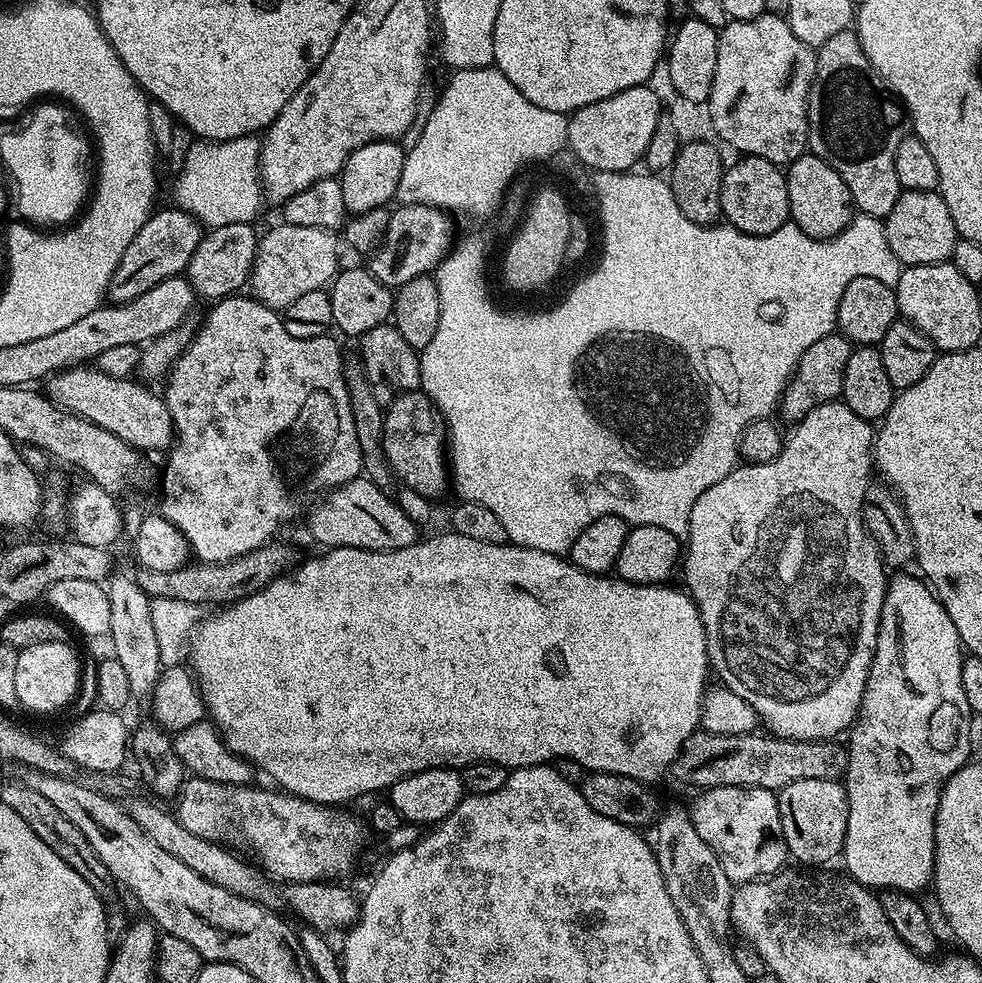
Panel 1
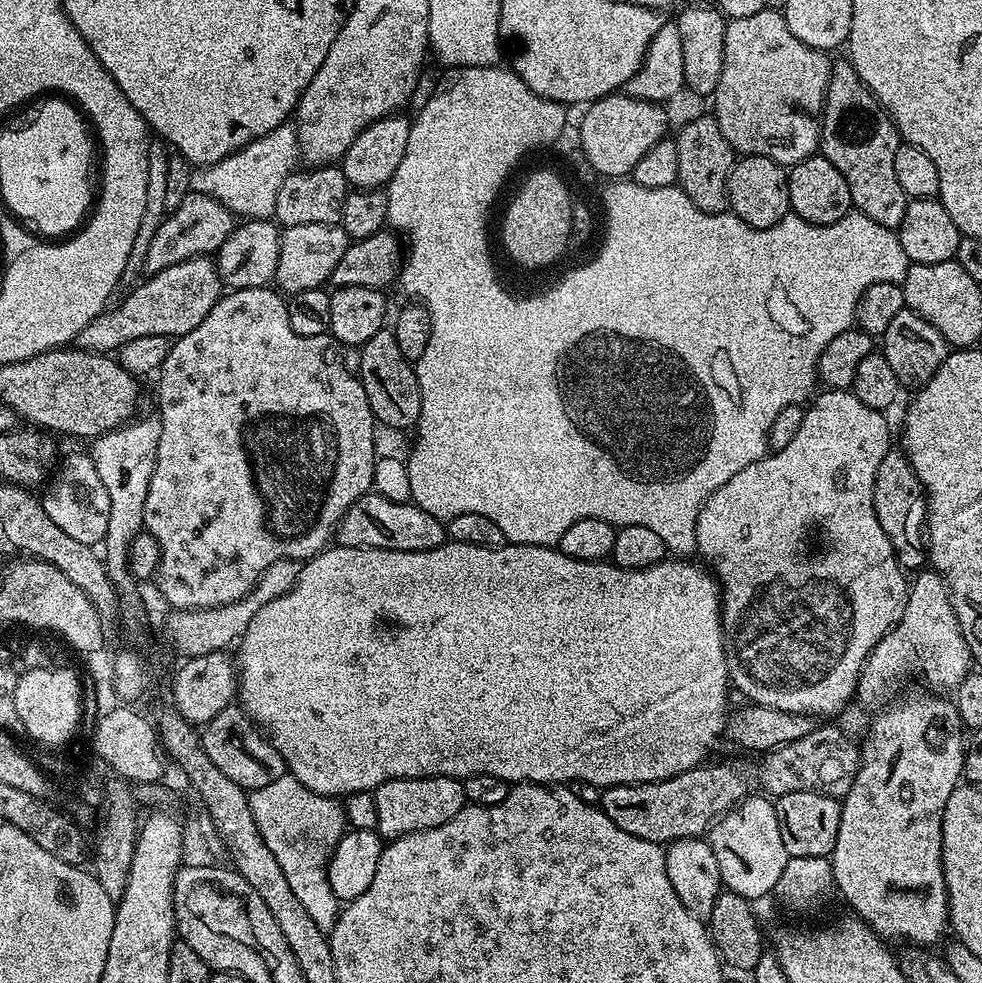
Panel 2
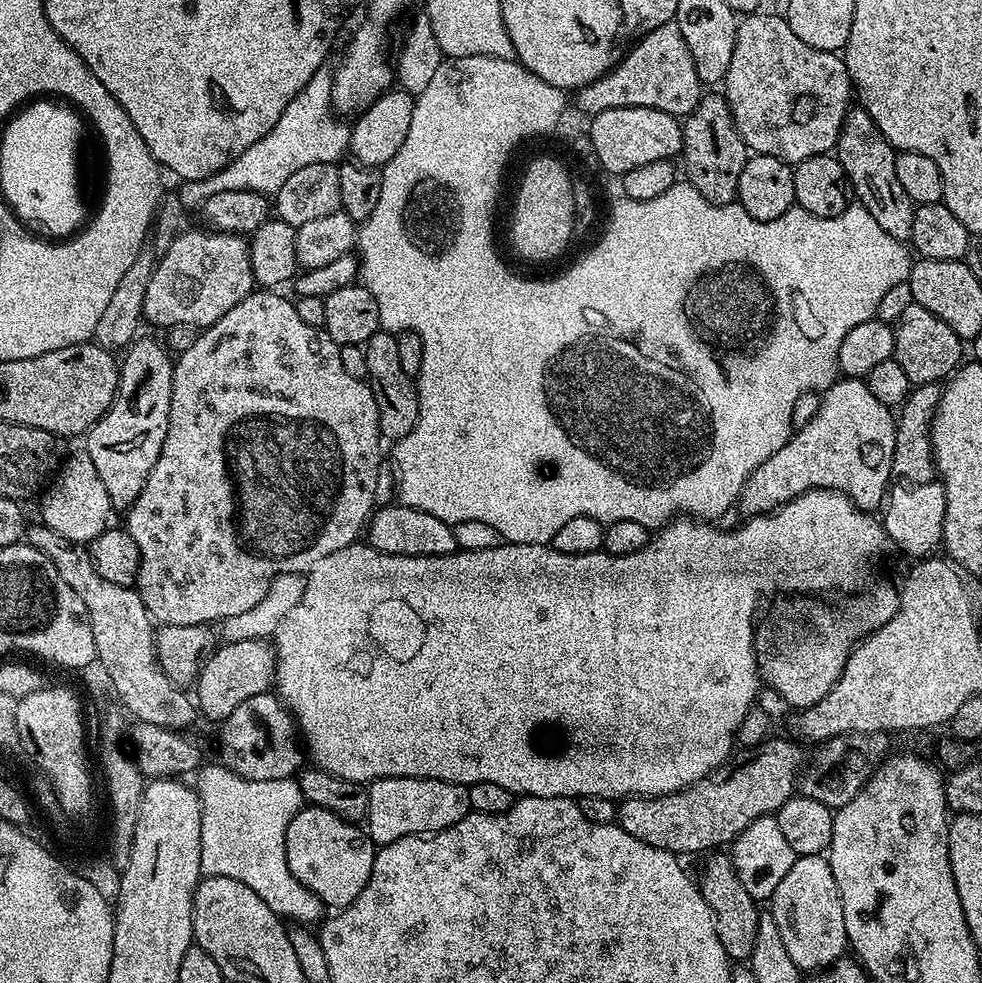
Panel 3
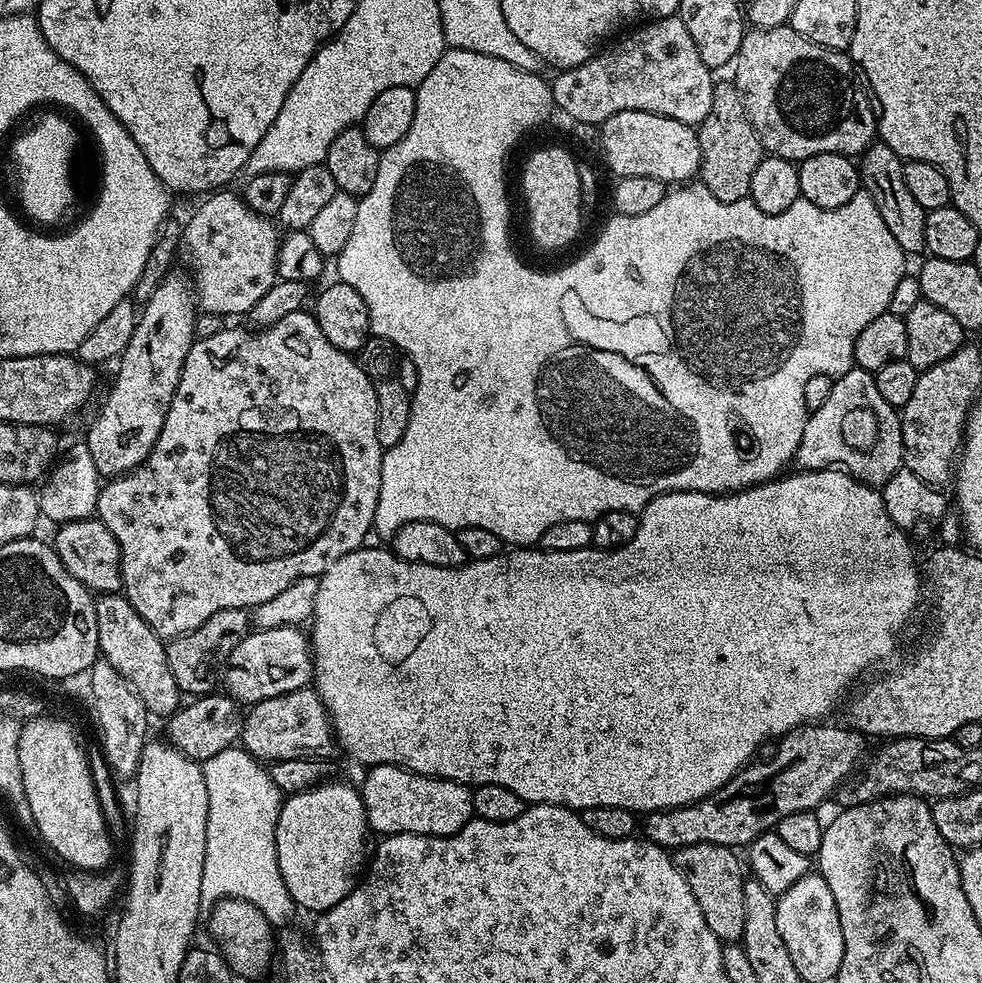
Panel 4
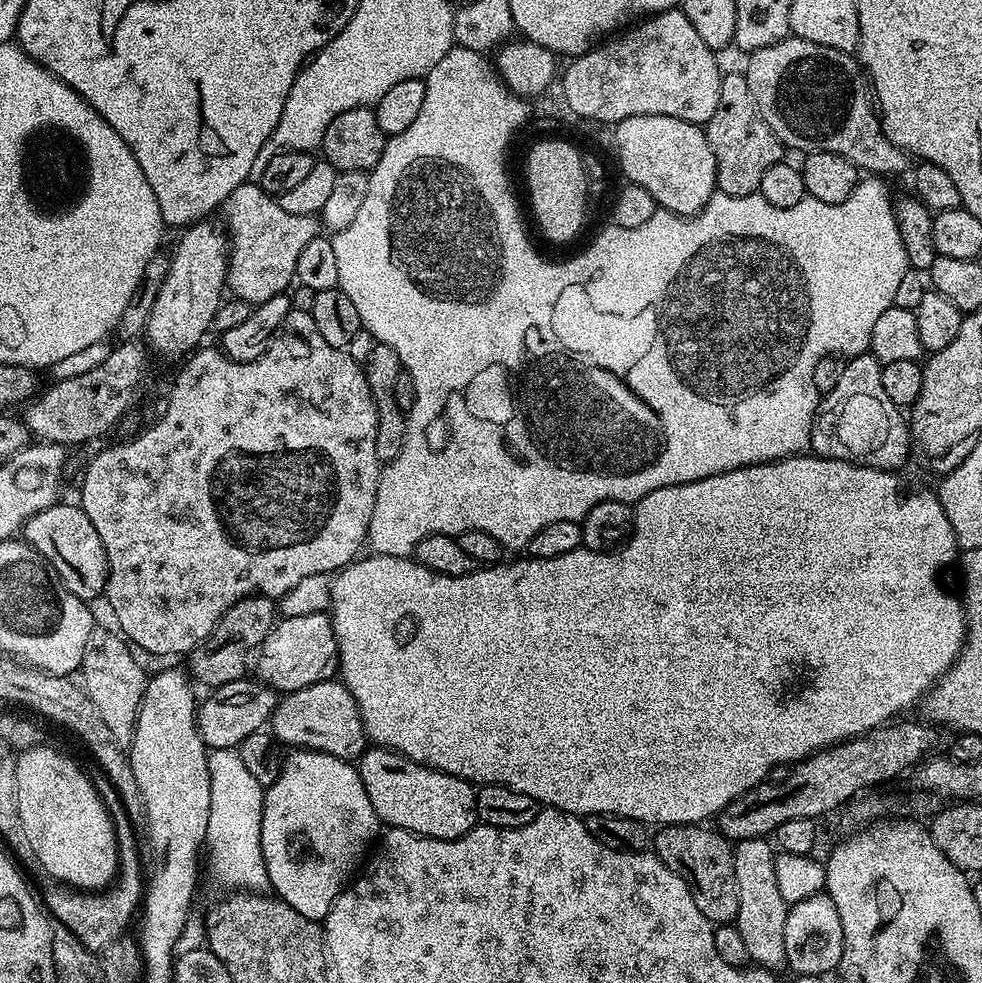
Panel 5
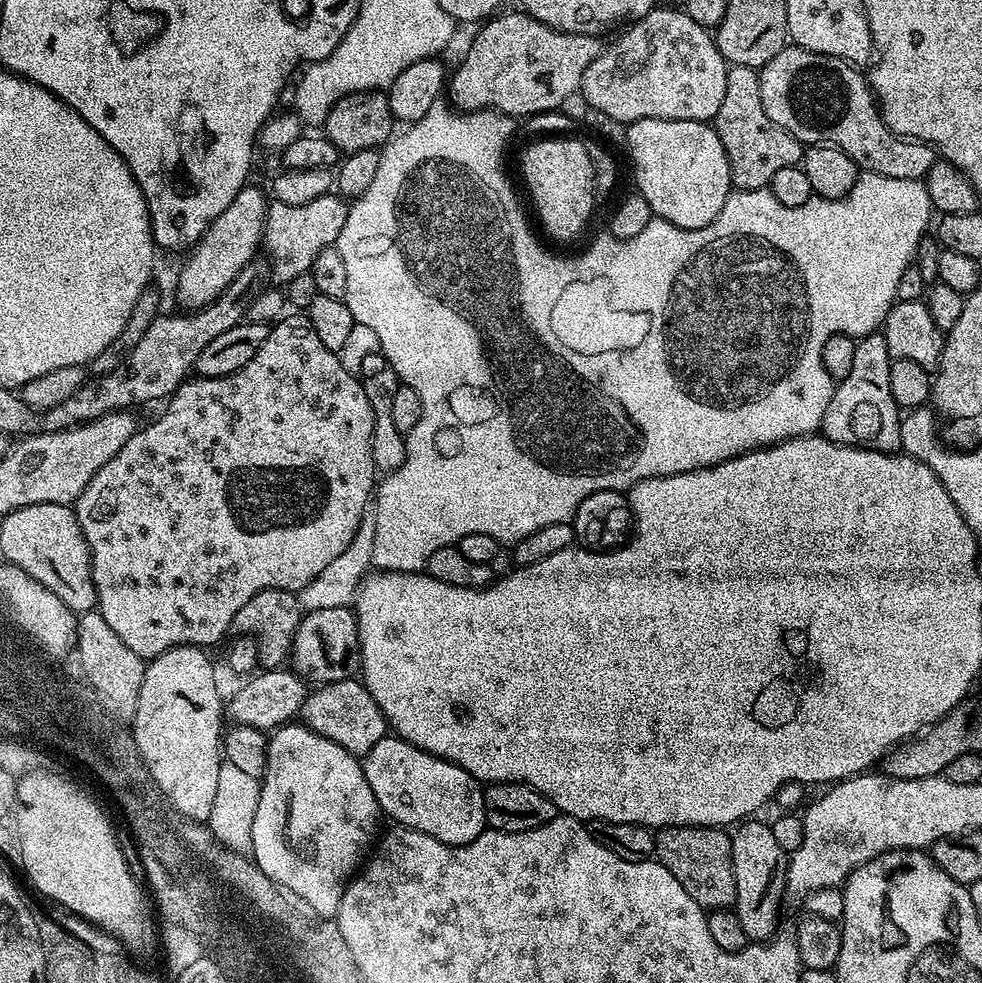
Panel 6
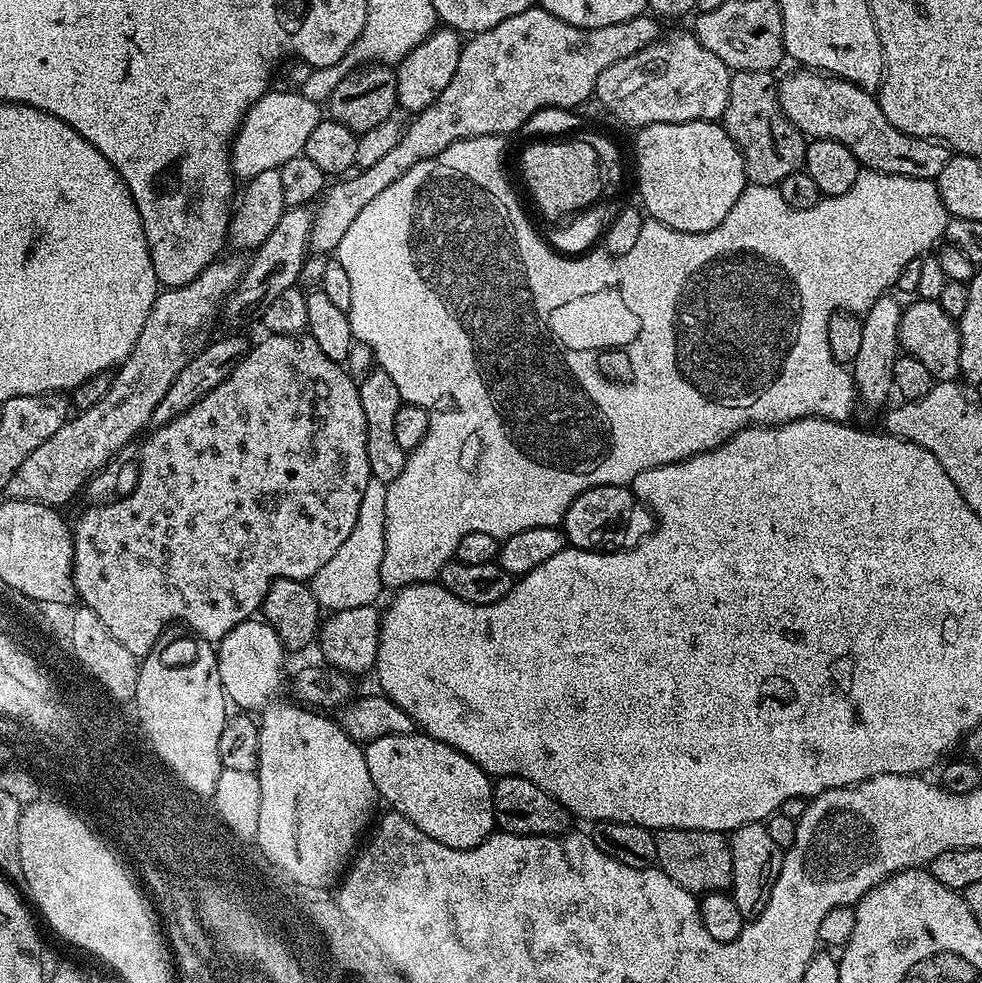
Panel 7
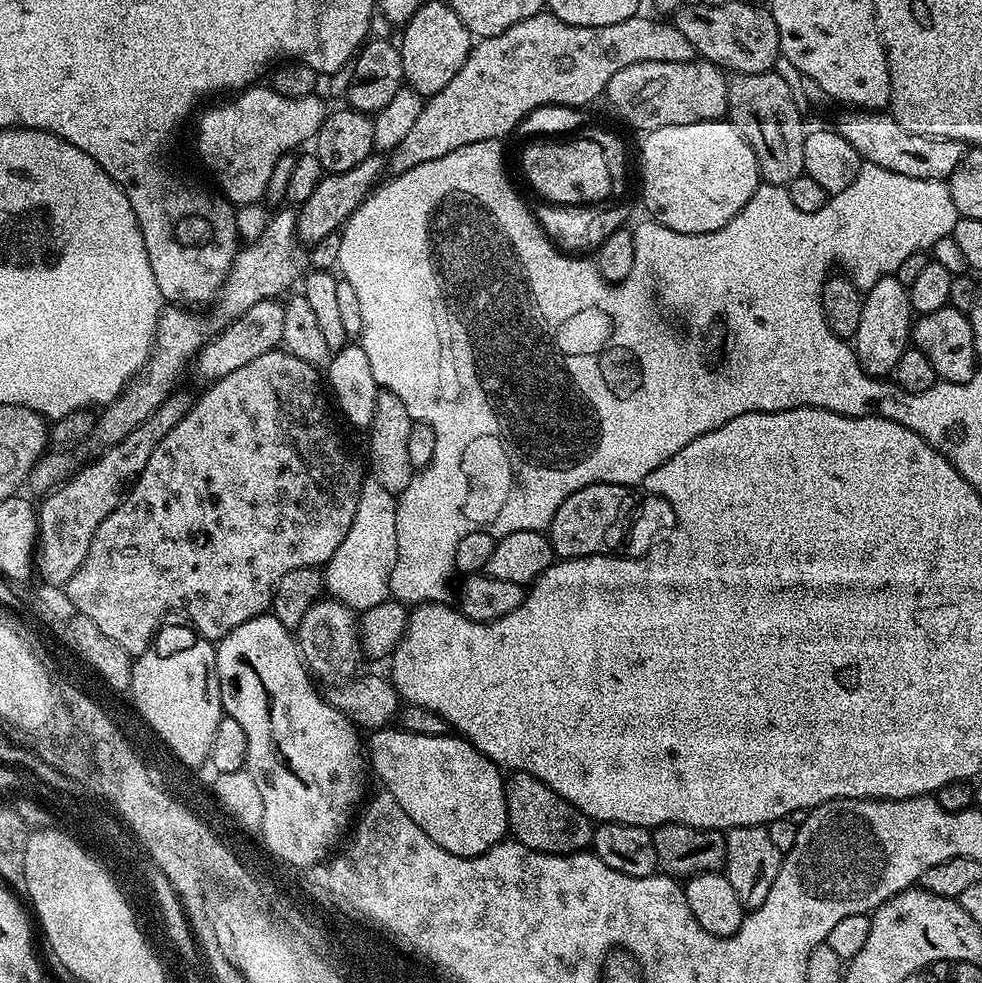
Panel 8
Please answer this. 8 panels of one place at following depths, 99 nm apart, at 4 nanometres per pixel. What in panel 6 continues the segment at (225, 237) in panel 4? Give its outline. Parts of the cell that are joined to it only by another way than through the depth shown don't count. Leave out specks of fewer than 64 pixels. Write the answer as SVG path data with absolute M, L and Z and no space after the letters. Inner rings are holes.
M329 194L322 198L314 198L314 202L306 202L306 206L286 206L275 202L269 203L268 221L264 223L263 243L266 248L268 244L268 252L272 255L272 272L270 268L270 276L273 276L276 280L281 280L281 282L276 282L286 286L298 274L311 272L314 258L322 250L333 247L338 234L342 234L342 226L346 226L346 214L349 207L349 201L339 194Z

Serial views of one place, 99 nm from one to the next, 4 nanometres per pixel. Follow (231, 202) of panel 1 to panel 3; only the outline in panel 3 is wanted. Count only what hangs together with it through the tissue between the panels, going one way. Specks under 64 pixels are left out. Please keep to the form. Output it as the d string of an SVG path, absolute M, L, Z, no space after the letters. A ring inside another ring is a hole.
M327 67L319 68L314 78L310 78L310 82L306 82L303 90L292 99L290 106L282 110L282 118L278 118L276 125L262 139L254 142L254 146L242 150L242 154L238 154L238 158L219 173L219 190L275 194L282 182L286 182L290 174L302 170L302 166L310 166L314 162L336 164L343 161L352 129L349 121L338 118L332 107L332 77L333 73Z

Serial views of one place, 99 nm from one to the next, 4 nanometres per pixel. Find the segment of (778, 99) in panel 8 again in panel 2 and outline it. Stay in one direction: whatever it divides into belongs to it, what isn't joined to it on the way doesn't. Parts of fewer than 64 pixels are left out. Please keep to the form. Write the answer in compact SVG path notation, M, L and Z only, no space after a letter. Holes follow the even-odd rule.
M705 114L675 133L678 148L678 187L703 212L722 212L728 208L728 175L732 173L734 149L718 130L715 115Z

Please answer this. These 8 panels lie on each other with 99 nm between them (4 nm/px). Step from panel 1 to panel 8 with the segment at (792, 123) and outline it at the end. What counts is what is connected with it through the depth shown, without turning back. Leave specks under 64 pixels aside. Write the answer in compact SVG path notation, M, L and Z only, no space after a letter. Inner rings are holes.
M848 110L838 124L838 130L854 150L869 164L882 166L882 170L894 170L894 174L906 174L906 178L947 181L948 175L962 162L966 145L962 140L945 136L910 134L884 110Z

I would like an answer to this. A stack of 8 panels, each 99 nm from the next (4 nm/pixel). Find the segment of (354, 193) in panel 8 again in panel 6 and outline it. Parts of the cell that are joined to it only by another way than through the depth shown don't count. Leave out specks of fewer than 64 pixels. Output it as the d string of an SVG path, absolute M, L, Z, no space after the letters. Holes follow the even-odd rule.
M253 262L247 268L243 268L238 274L238 278L234 278L234 282L230 282L230 286L226 286L223 294L212 304L195 309L191 314L180 314L184 316L167 316L167 314L164 314L154 322L150 322L146 334L142 334L138 346L134 346L131 356L127 357L123 366L117 368L115 372L105 376L97 376L91 382L84 383L74 394L70 394L70 398L66 398L58 406L43 409L41 416L44 417L41 418L39 427L45 432L57 432L63 428L72 428L76 424L85 424L94 418L105 416L111 412L135 409L135 404L148 404L151 400L167 401L178 385L183 384L189 373L195 369L196 359L198 354L202 354L203 348L208 343L214 342L214 338L220 337L225 330L234 330L234 326L245 323L248 306L252 302L252 297L257 294L261 287L260 279L266 276L265 269L263 272L258 264Z

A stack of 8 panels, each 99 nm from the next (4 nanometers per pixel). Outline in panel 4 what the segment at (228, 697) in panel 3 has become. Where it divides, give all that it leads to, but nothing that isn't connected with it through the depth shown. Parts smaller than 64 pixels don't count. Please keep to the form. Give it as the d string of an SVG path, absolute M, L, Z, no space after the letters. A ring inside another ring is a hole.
M299 627L261 628L249 631L230 654L223 669L223 691L241 706L251 706L266 698L278 698L278 694L290 694L299 688L307 688L314 680L312 646L307 635Z

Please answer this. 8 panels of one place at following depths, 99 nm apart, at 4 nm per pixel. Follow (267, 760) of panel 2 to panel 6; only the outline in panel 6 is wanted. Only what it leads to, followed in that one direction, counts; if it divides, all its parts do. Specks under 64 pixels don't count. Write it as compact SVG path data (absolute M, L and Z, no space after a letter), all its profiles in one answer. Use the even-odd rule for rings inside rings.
M356 678L313 687L304 700L302 720L310 730L322 734L322 738L338 742L342 750L357 758L363 758L370 746L382 742L382 738L390 732L388 720L378 702L374 702L367 686Z

